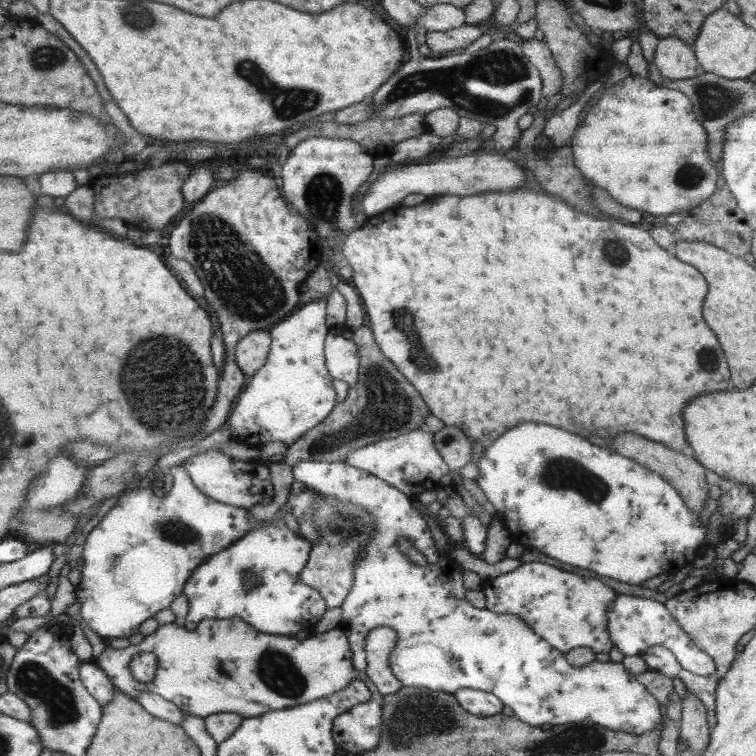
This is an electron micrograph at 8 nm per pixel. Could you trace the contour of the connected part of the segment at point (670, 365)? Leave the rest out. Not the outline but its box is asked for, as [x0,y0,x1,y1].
[335,187,734,457]

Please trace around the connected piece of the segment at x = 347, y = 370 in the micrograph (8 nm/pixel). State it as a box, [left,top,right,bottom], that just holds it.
[325,325,360,387]

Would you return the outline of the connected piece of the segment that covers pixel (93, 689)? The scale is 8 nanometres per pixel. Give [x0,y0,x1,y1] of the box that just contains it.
[79,661,117,706]

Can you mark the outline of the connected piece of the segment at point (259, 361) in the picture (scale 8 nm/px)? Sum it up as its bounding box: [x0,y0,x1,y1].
[236,330,270,380]

